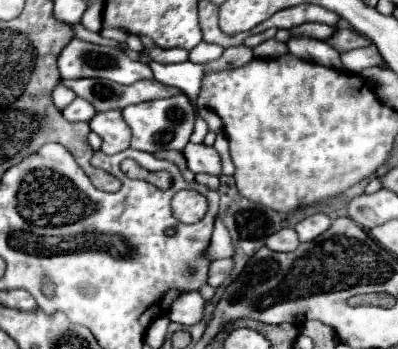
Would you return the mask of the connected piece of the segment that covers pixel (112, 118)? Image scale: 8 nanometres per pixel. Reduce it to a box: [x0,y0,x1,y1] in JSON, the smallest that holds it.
[90,110,130,156]

